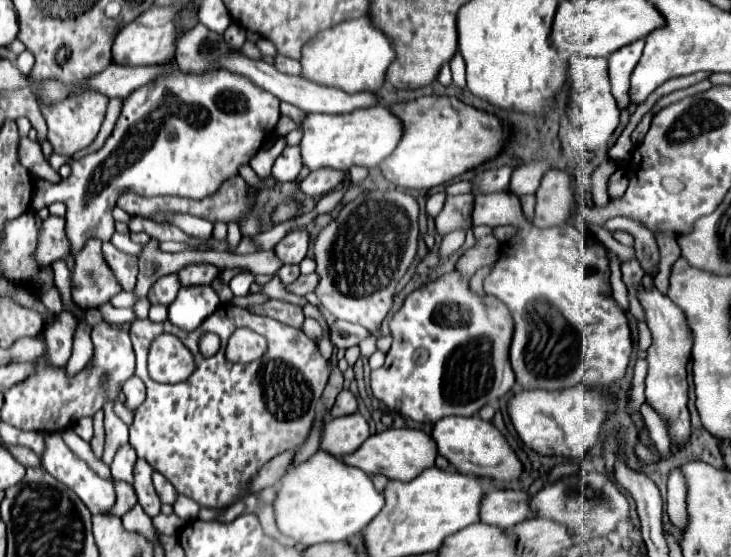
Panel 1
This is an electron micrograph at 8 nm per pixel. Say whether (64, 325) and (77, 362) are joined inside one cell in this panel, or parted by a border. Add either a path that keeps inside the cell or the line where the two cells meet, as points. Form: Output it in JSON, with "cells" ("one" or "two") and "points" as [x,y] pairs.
{"cells":"two","points":[[65,367],[72,354],[72,341],[79,319]]}

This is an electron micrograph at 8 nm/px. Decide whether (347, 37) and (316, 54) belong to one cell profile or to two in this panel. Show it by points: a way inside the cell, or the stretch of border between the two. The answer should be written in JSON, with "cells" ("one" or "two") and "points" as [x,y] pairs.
{"cells":"one","points":[[318,54]]}

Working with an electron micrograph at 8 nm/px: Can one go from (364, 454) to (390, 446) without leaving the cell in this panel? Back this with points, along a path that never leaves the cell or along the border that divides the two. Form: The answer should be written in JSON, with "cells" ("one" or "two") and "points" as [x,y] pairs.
{"cells":"one","points":[[379,446]]}

